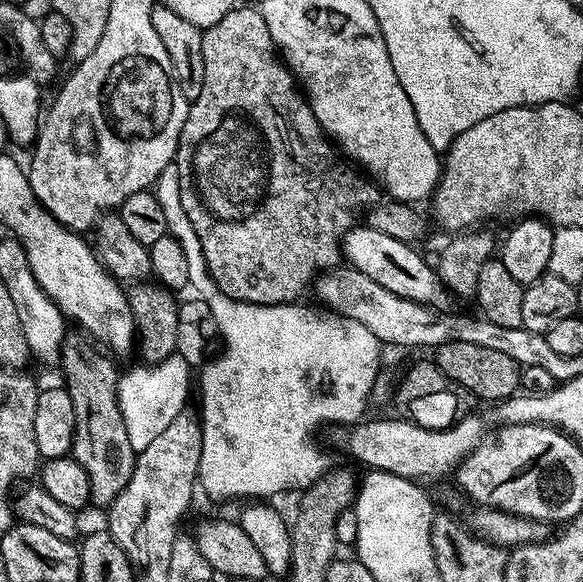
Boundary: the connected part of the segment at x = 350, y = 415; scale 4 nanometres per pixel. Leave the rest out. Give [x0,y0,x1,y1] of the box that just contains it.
[154,166,382,500]

